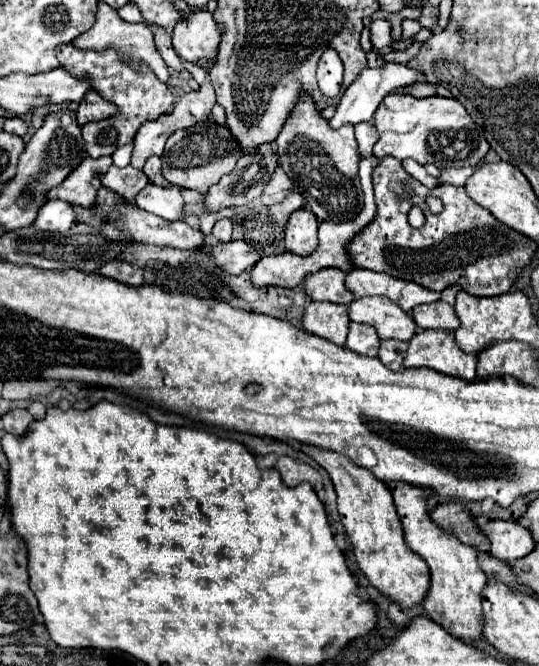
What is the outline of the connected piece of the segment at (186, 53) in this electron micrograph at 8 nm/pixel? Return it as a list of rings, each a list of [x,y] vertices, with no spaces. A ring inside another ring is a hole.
[[[194,11],[172,31],[172,47],[180,59],[198,63],[200,59],[212,61],[216,65],[220,45],[220,33],[208,11]]]

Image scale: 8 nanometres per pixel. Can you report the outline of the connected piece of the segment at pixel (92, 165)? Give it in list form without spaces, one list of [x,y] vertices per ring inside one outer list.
[[[100,157],[100,159],[84,159],[60,185],[52,187],[46,193],[46,199],[62,199],[70,205],[80,205],[80,207],[92,207],[96,191],[100,187],[98,175],[104,173],[112,165],[110,157]]]

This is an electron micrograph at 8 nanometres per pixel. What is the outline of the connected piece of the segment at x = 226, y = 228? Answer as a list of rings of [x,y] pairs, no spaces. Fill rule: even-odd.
[[[220,219],[220,221],[216,221],[216,225],[214,225],[214,229],[212,229],[212,235],[214,235],[220,243],[230,241],[230,235],[232,235],[232,219]]]

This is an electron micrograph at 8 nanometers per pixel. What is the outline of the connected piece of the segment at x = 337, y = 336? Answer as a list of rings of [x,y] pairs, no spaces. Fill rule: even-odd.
[[[308,303],[304,309],[302,325],[306,331],[316,333],[318,337],[324,337],[336,345],[346,343],[348,335],[348,307],[336,305],[336,303]]]

